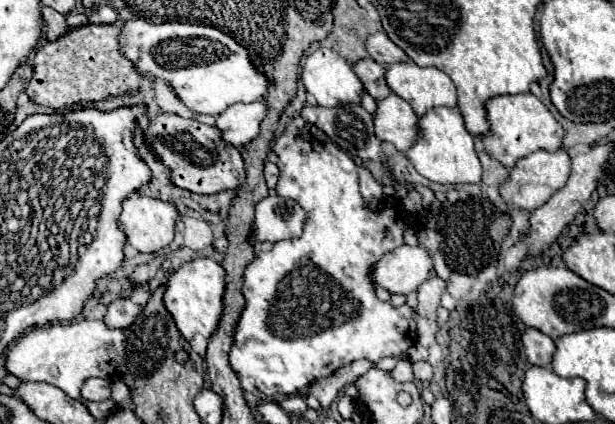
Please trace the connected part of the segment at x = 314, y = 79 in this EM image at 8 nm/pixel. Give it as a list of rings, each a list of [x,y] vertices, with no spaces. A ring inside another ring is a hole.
[[[317,49],[305,59],[301,81],[319,105],[335,107],[339,103],[359,103],[361,81],[351,65],[333,49]]]

